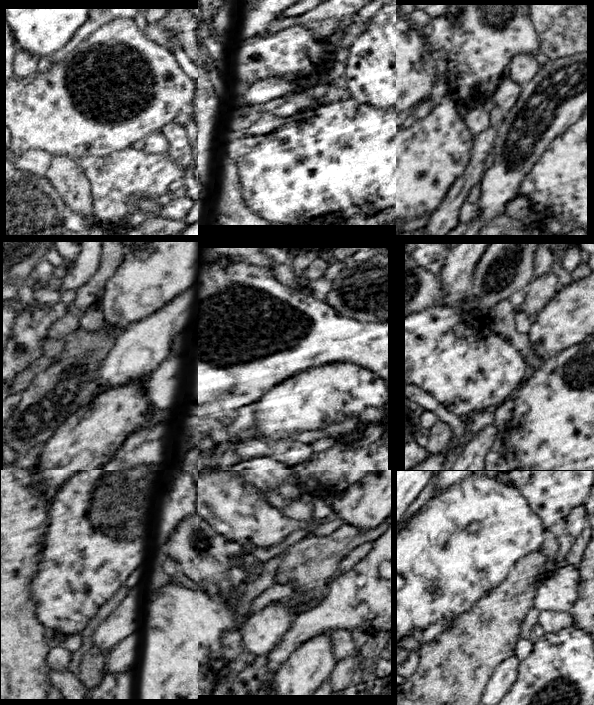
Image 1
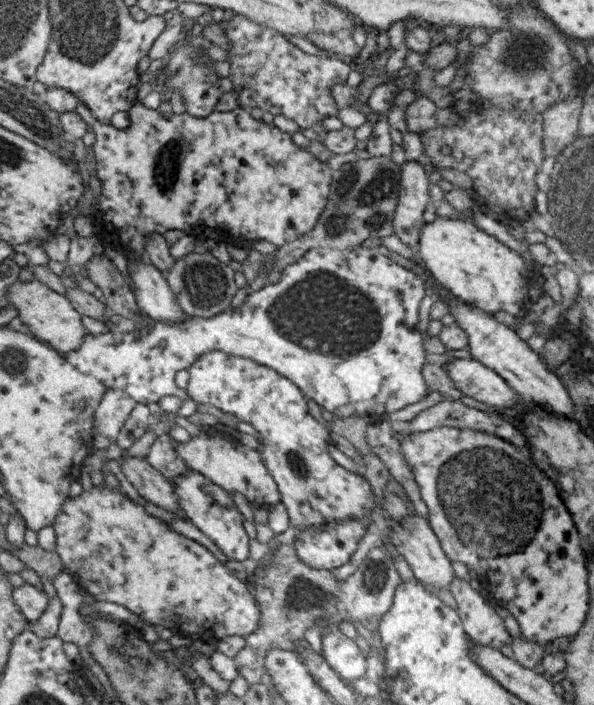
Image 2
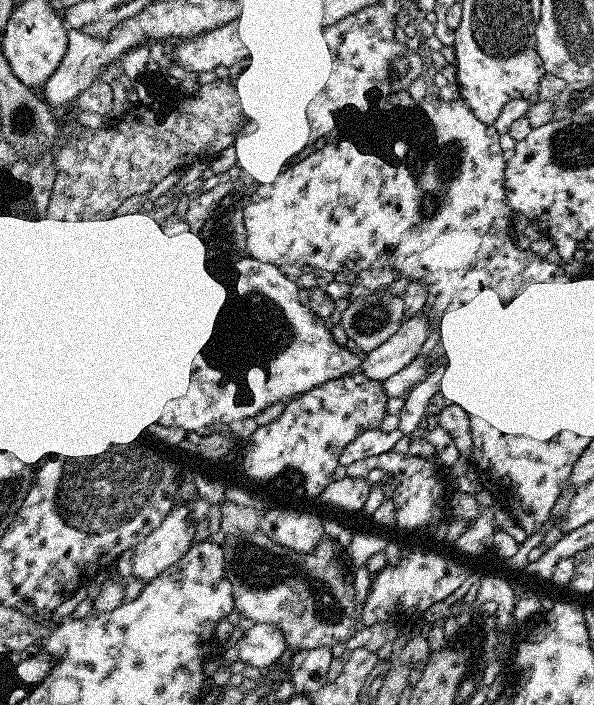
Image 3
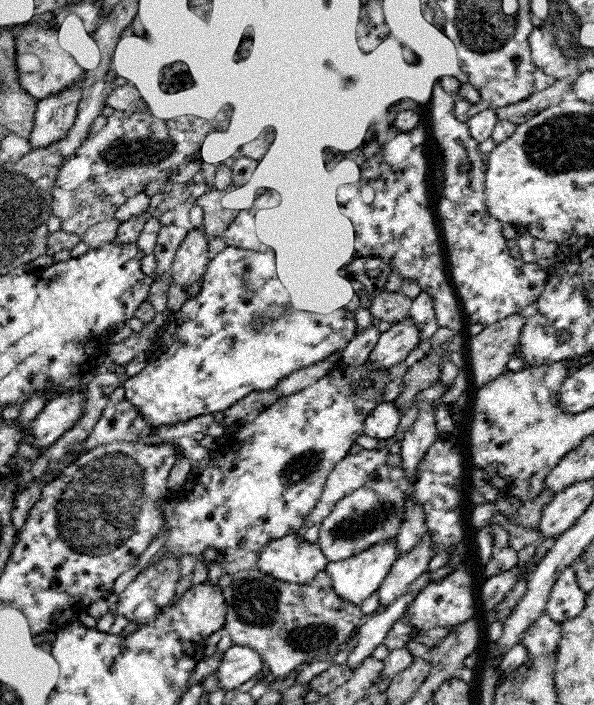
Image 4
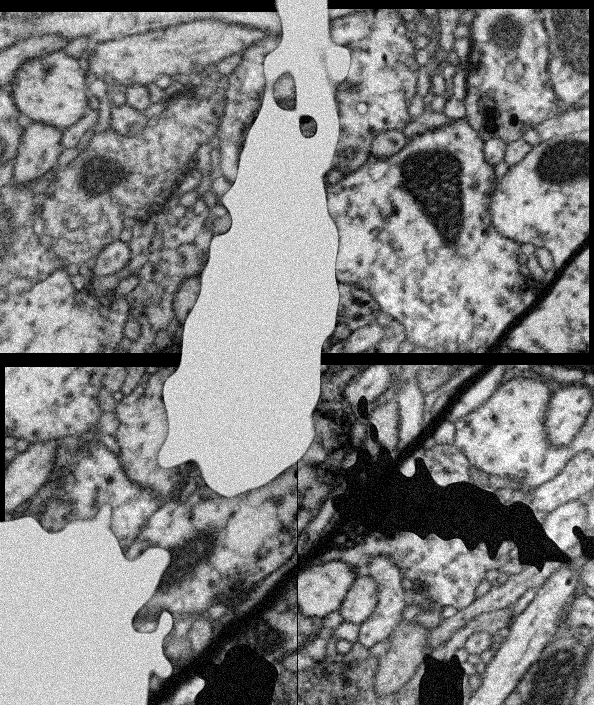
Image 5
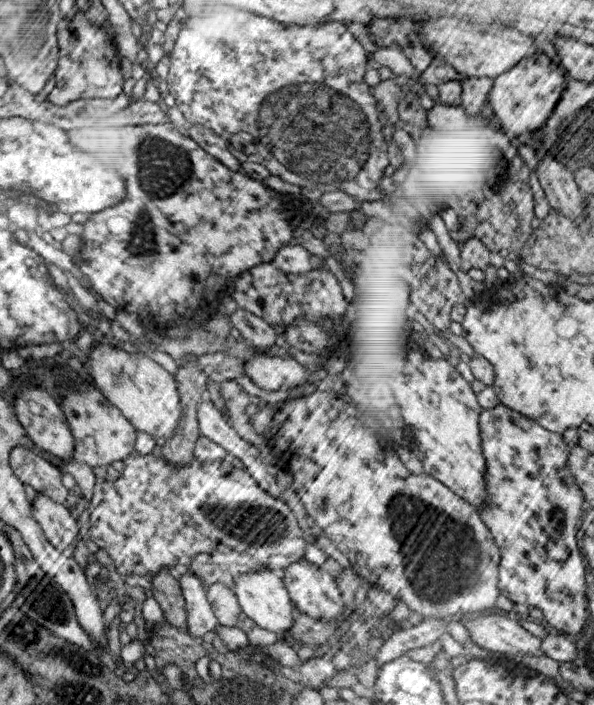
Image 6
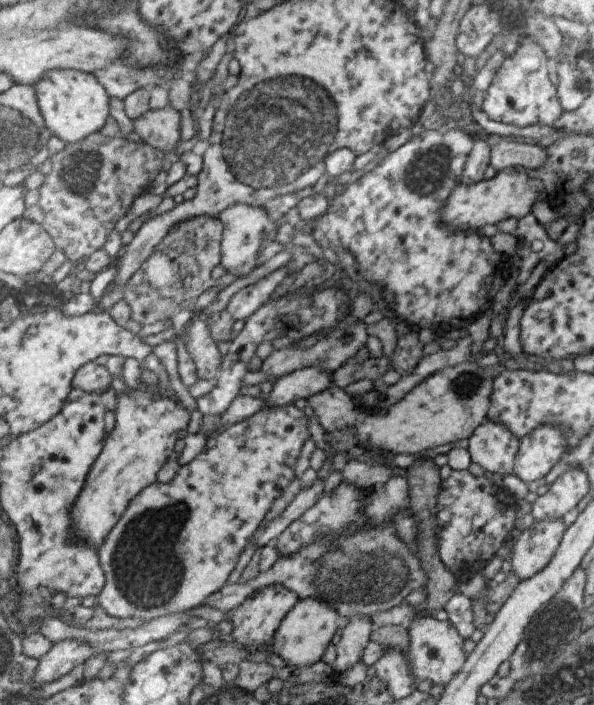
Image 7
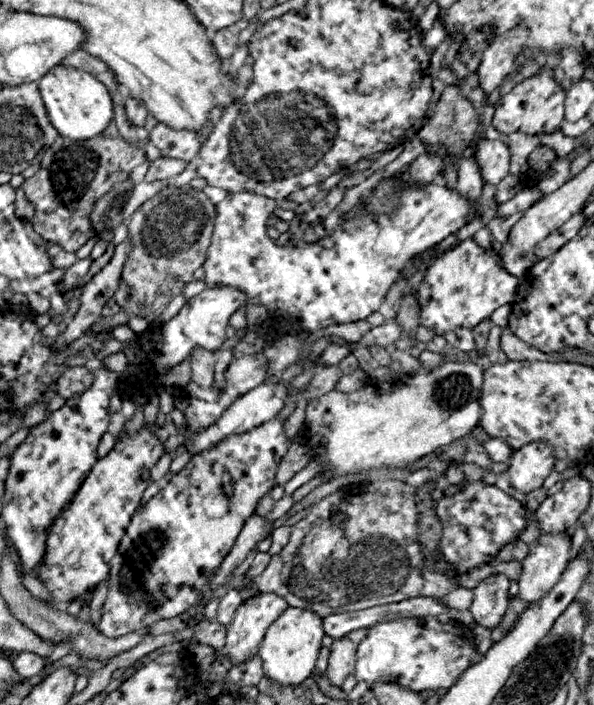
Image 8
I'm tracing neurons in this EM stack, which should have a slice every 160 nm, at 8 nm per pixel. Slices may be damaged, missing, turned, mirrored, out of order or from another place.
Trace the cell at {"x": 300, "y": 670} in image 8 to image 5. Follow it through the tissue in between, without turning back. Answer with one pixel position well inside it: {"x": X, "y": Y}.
{"x": 320, "y": 591}

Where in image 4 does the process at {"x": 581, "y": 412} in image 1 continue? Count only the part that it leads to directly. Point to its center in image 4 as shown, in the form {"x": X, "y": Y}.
{"x": 508, "y": 428}

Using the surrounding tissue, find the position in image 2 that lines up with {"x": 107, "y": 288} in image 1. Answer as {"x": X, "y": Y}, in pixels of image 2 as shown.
{"x": 509, "y": 276}

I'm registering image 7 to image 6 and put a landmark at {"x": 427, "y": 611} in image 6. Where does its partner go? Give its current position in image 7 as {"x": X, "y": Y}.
{"x": 167, "y": 605}

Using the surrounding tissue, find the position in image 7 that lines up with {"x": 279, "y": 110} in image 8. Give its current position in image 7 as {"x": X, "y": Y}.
{"x": 275, "y": 107}

